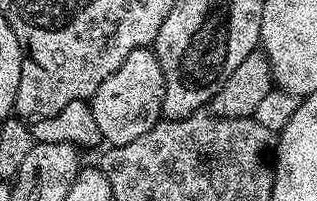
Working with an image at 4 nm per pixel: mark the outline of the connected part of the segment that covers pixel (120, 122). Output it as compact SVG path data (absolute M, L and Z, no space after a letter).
M154 49L132 52L125 64L97 88L89 101L93 120L97 120L99 137L108 147L129 144L137 136L145 136L163 118L163 97L165 96L165 76L161 70L159 57Z

